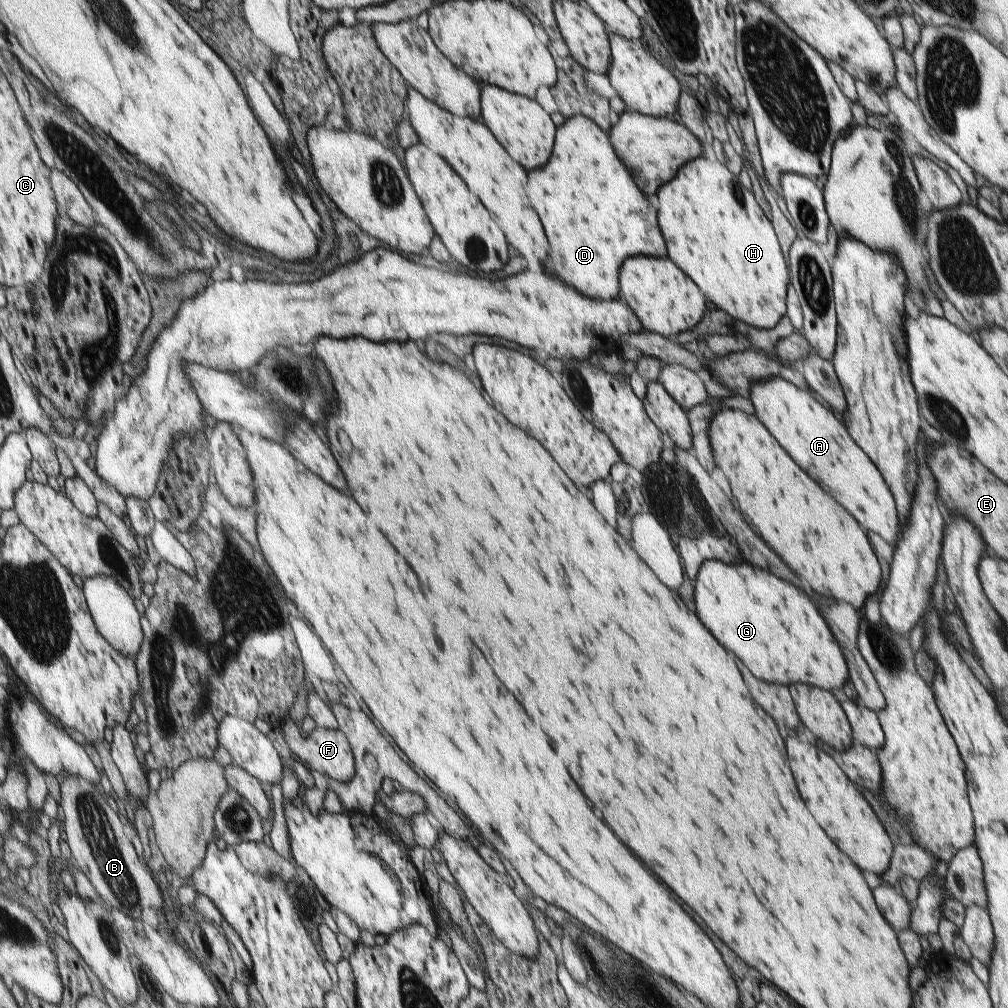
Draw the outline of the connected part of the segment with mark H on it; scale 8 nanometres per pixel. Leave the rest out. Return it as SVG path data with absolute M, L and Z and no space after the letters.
M700 156L681 167L677 177L658 190L654 201L658 210L659 229L666 240L668 258L675 262L676 266L679 266L684 274L687 274L696 283L702 294L710 302L714 302L718 309L728 312L730 316L747 325L759 329L774 329L787 314L787 288L793 286L792 278L790 278L792 261L788 262L788 250L784 250L784 242L780 242L780 230L776 230L776 222L772 222L770 214L766 214L764 206L760 206L760 198L756 198L756 194L752 194L746 189L740 183L740 178L730 172L726 165L724 166L718 159L716 162L712 162L704 156Z

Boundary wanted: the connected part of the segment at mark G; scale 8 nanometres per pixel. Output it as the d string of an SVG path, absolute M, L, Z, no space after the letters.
M704 561L693 585L696 614L704 618L704 626L708 626L708 630L712 630L712 634L716 634L716 638L720 638L720 642L724 642L724 646L728 646L728 650L732 650L758 680L785 687L799 683L830 692L843 688L850 680L846 660L828 630L828 624L810 598L798 588L746 561L736 564Z

